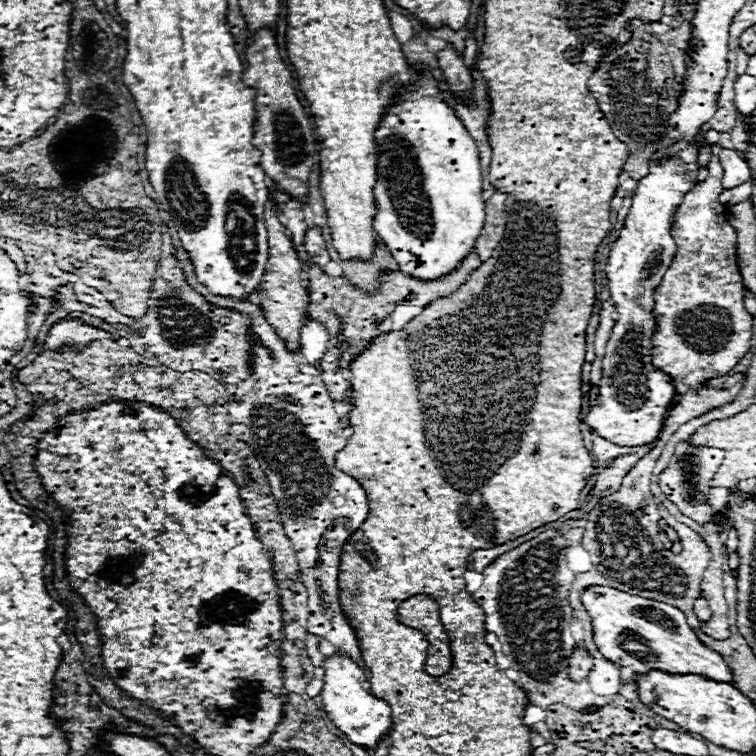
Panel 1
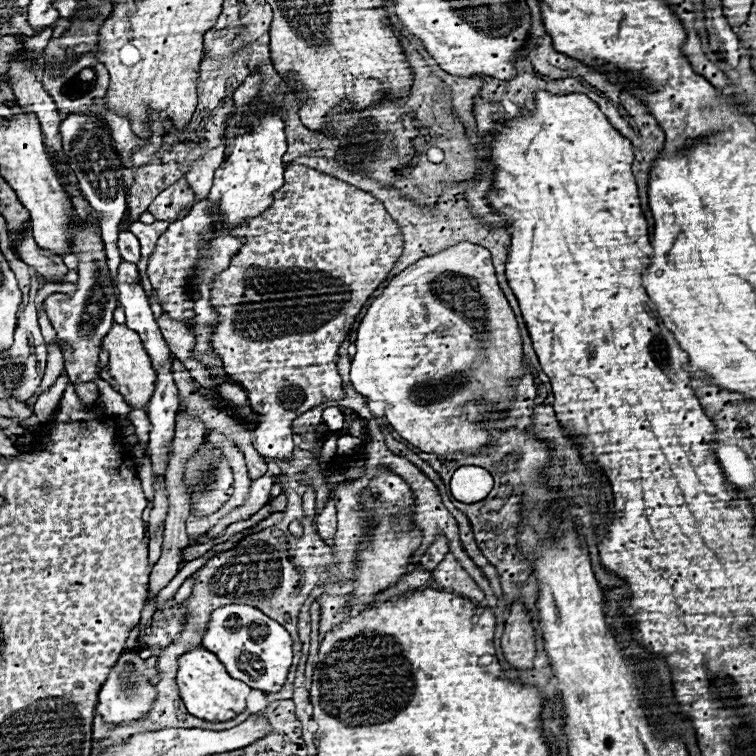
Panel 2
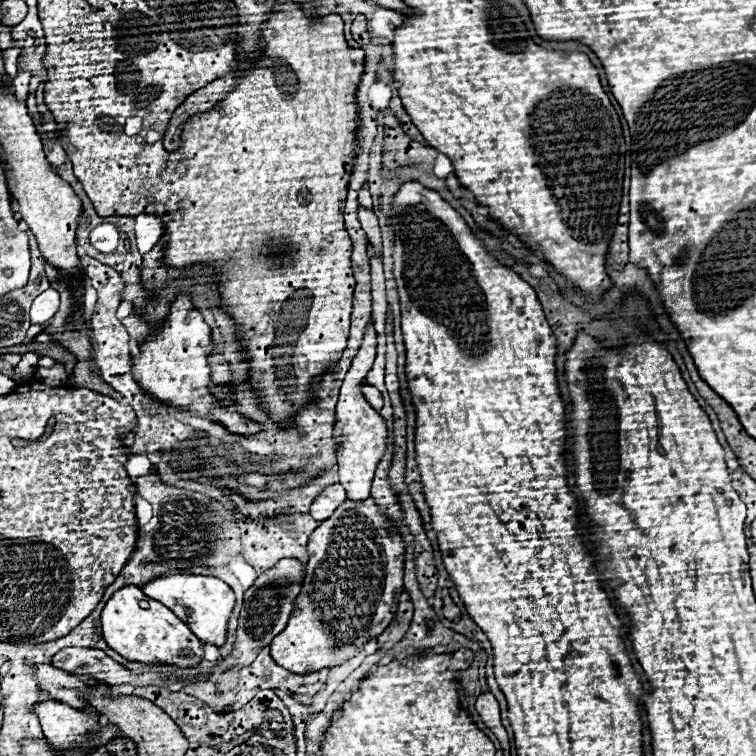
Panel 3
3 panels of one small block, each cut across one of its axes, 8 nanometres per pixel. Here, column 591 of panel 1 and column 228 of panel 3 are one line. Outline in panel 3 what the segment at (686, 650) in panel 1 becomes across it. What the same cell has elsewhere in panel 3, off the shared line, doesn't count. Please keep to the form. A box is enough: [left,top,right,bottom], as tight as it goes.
[142,574,234,646]

